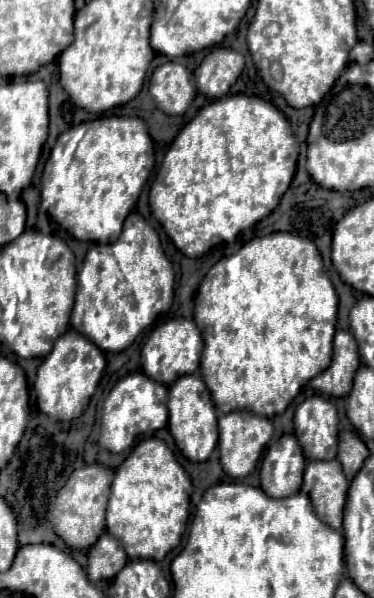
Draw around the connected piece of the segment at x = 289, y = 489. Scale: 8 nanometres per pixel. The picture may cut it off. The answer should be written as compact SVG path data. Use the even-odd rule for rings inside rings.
M294 435L272 443L260 467L262 489L270 497L288 497L300 491L306 459Z

